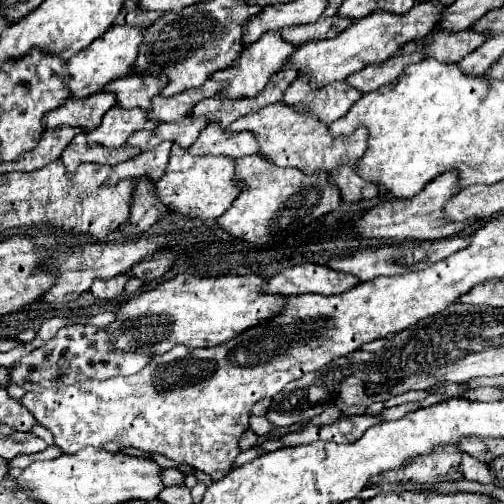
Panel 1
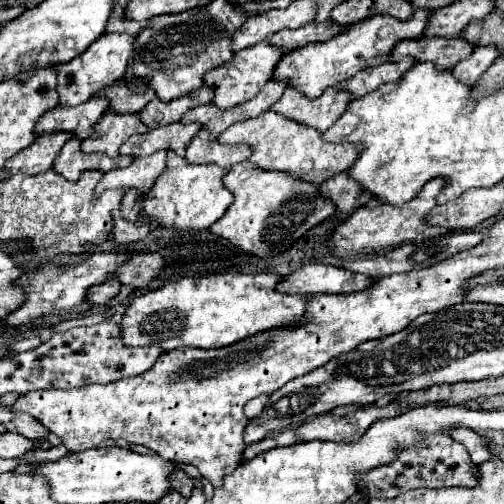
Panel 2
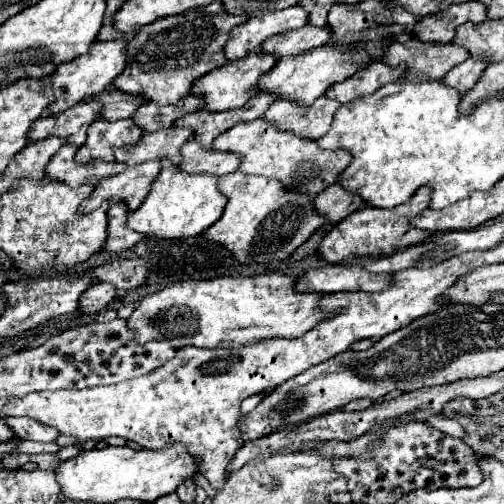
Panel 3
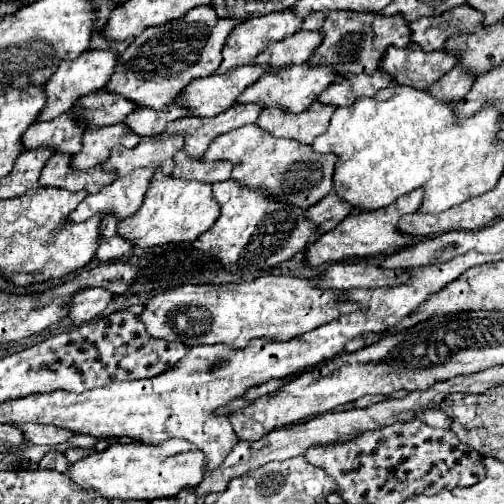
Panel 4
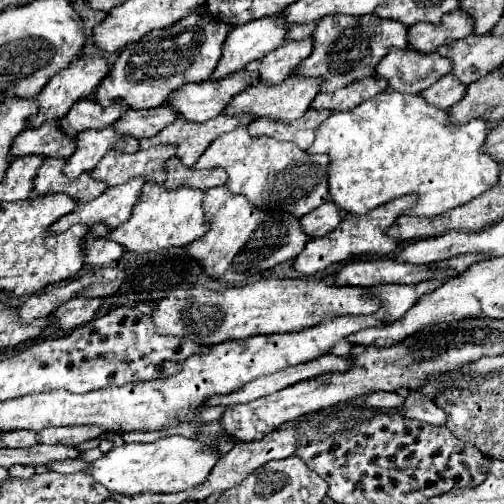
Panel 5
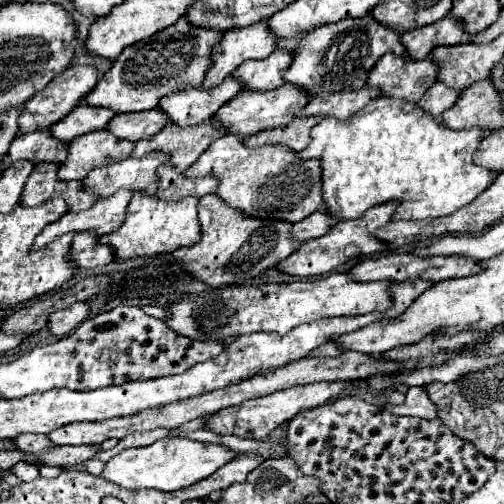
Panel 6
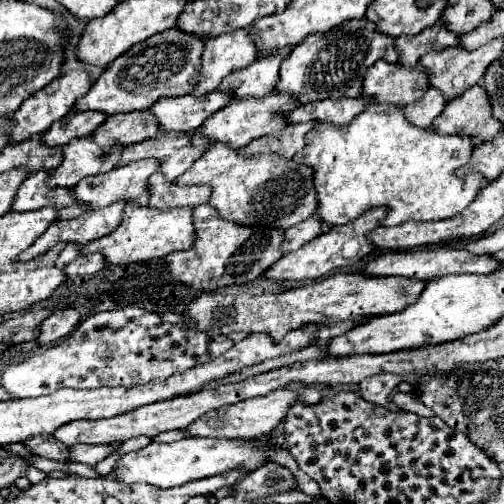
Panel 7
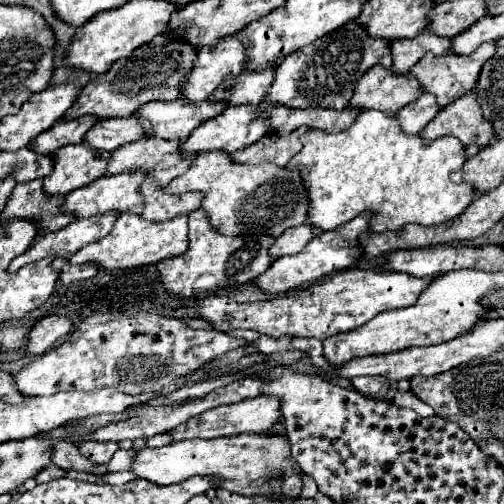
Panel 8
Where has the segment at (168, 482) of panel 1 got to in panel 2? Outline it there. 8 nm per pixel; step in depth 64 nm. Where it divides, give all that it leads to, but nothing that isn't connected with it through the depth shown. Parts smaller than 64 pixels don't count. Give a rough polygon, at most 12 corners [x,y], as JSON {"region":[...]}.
{"region":[[182,470],[170,476],[174,490],[190,496],[192,480]]}

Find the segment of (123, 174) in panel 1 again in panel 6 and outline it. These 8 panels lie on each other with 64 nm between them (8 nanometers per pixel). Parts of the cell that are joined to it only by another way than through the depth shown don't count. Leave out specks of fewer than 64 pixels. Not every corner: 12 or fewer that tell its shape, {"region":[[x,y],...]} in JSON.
{"region":[[120,188],[82,212],[68,212],[36,236],[44,248],[66,232],[110,234],[122,226],[134,190]]}

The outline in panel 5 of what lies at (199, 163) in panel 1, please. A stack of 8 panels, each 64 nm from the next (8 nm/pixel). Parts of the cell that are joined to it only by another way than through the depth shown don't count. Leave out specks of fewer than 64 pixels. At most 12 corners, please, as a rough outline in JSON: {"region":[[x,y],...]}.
{"region":[[146,182],[110,230],[132,252],[186,246],[208,232],[206,190]]}

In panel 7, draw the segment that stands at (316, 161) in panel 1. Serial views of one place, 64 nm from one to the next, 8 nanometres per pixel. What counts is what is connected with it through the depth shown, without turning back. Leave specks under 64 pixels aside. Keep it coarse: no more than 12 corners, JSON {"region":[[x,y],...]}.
{"region":[[214,142],[178,184],[212,184],[238,224],[290,228],[318,208],[312,166]]}

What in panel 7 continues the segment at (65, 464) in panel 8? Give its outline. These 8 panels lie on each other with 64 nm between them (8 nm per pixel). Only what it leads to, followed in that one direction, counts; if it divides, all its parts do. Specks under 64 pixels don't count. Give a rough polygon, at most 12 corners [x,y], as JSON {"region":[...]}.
{"region":[[52,436],[24,440],[30,452],[58,460],[68,460],[68,446]]}

